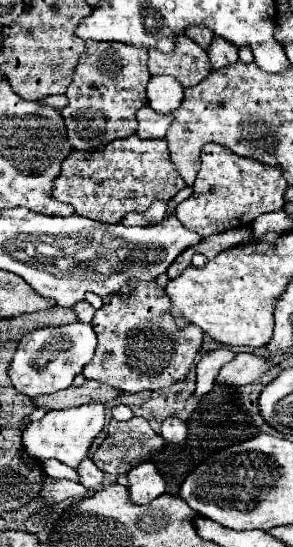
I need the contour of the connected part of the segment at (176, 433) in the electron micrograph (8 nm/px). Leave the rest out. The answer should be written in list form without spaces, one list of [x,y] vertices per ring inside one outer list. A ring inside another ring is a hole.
[[[168,418],[166,422],[162,422],[160,434],[162,434],[162,438],[166,438],[166,442],[176,442],[176,444],[178,444],[178,442],[184,442],[186,436],[188,436],[186,420]]]

